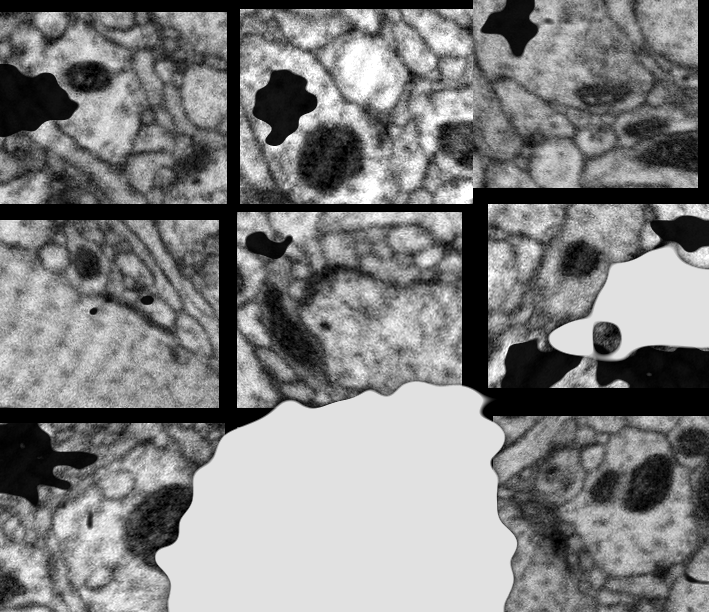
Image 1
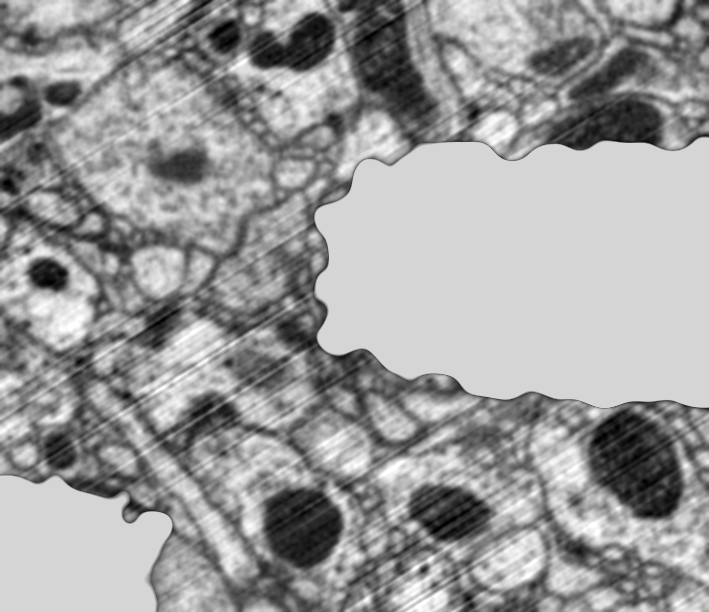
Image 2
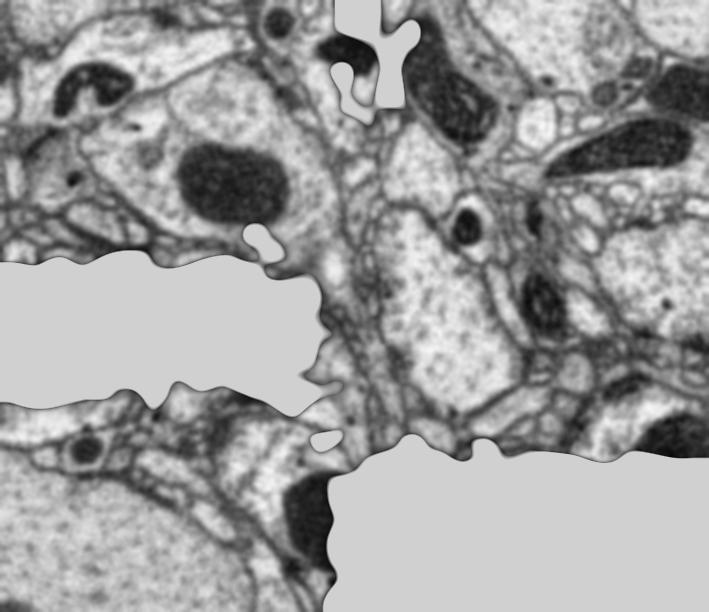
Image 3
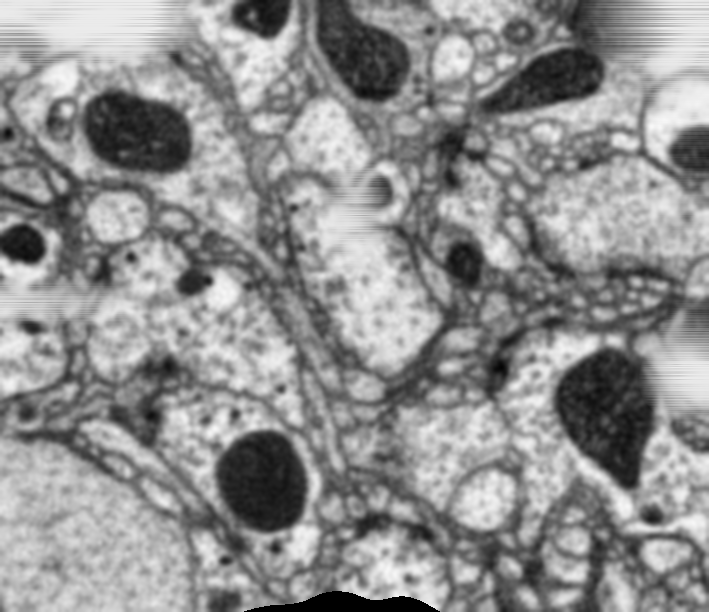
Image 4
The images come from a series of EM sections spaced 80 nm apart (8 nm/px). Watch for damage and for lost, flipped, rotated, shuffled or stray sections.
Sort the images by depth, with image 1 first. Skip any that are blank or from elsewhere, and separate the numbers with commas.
1, 2, 3, 4

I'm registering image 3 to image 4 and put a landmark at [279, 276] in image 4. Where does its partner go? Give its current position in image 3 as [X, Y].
[364, 317]

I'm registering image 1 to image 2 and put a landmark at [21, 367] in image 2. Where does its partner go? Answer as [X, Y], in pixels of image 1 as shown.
[66, 166]

